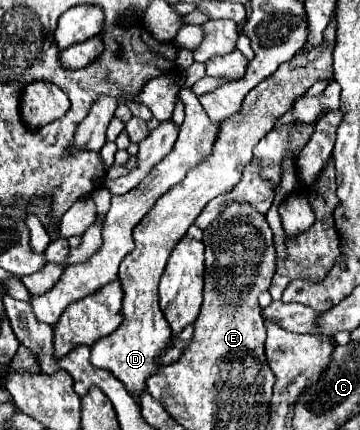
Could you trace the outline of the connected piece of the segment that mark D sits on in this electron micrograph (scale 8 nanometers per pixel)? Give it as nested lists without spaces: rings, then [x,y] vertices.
[[[330,25],[334,29],[328,29],[324,33],[324,41],[306,51],[292,57],[292,61],[284,63],[272,79],[264,79],[260,87],[254,87],[242,101],[242,107],[236,115],[230,115],[224,119],[218,139],[214,143],[212,155],[194,167],[186,179],[178,185],[174,185],[168,193],[164,193],[154,207],[148,211],[148,215],[142,219],[140,225],[134,229],[134,251],[124,257],[120,263],[120,285],[124,291],[122,301],[122,325],[106,335],[104,339],[98,339],[96,345],[92,345],[92,365],[110,371],[118,381],[124,383],[126,391],[134,395],[136,399],[142,397],[146,391],[146,379],[156,375],[160,369],[160,355],[170,347],[172,333],[168,327],[168,321],[164,319],[164,313],[158,305],[158,281],[164,273],[166,261],[174,249],[174,245],[186,235],[188,227],[194,223],[194,219],[202,213],[208,201],[218,197],[220,193],[230,191],[242,177],[244,167],[252,161],[252,149],[256,143],[272,129],[274,119],[284,115],[290,107],[294,97],[302,95],[310,85],[318,79],[328,81],[332,77],[332,51],[336,43],[336,25]]]

